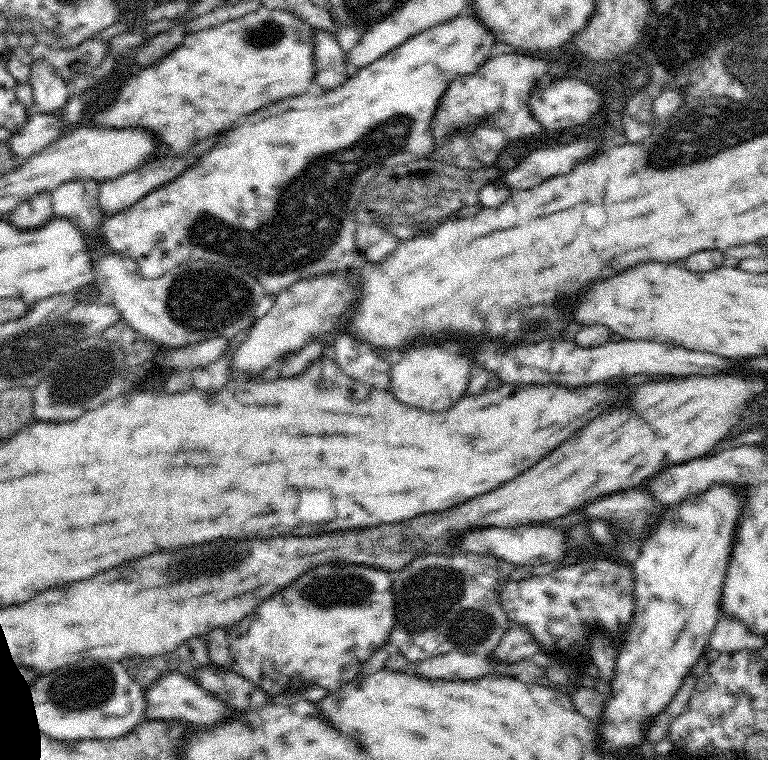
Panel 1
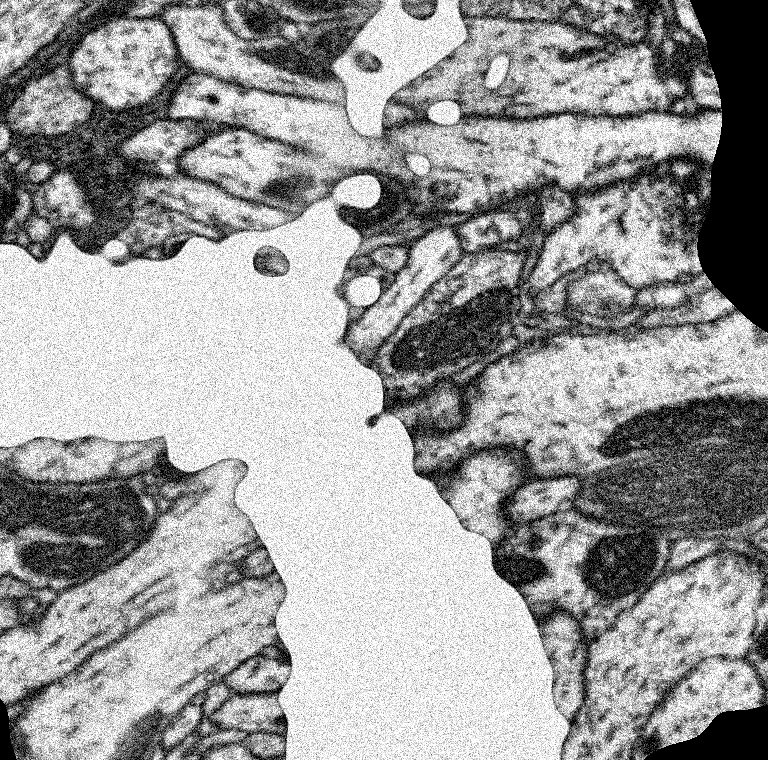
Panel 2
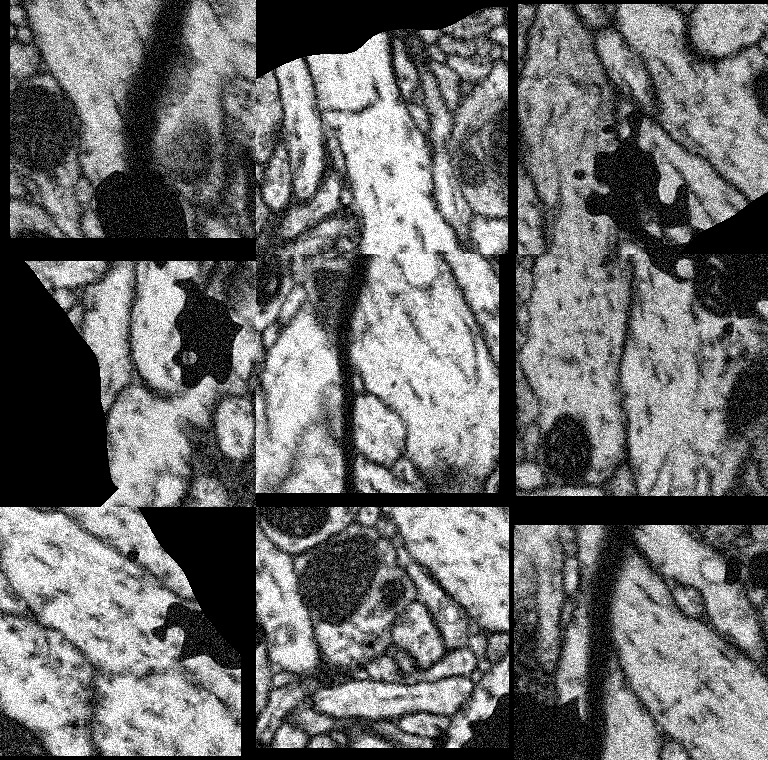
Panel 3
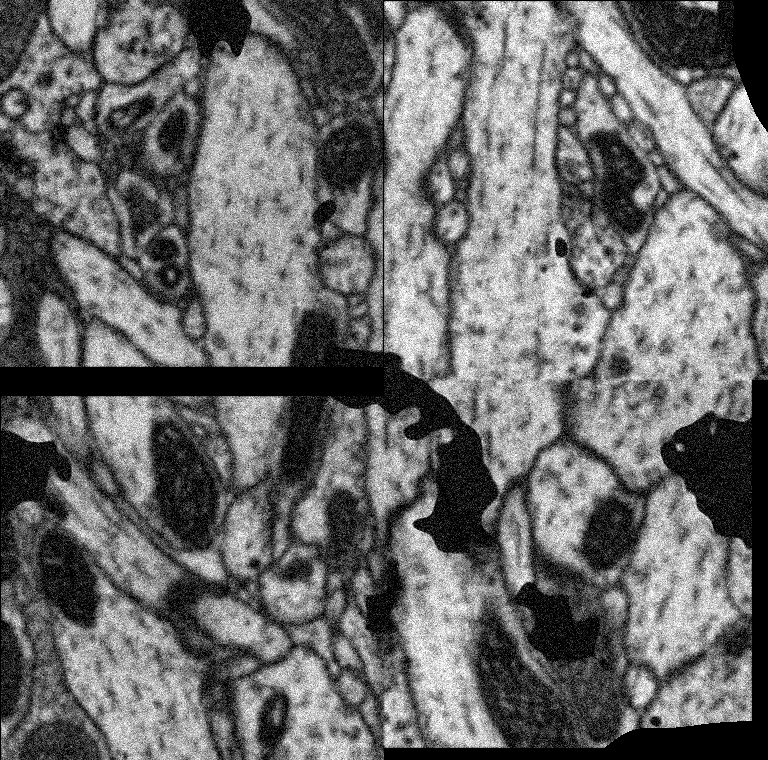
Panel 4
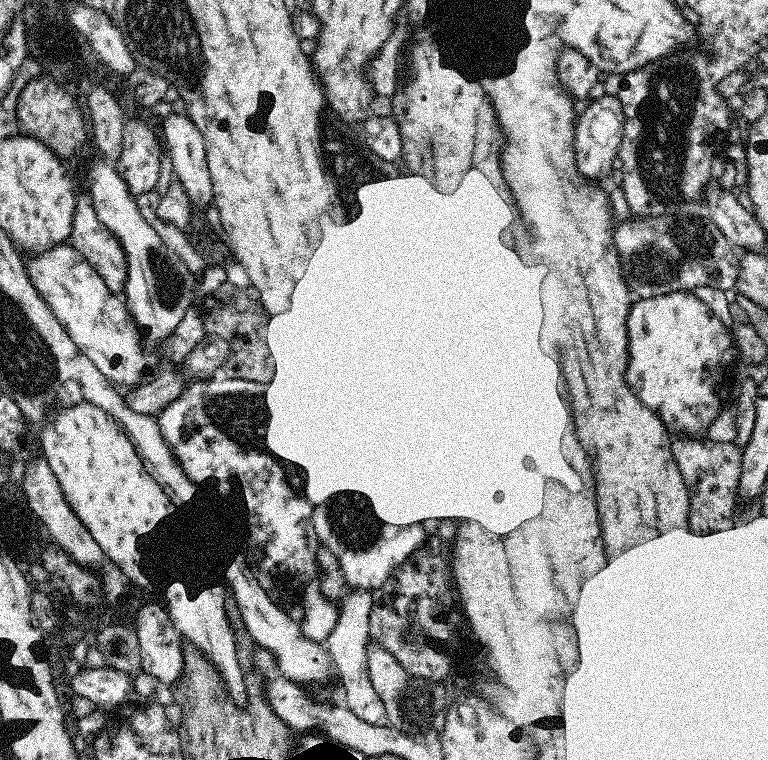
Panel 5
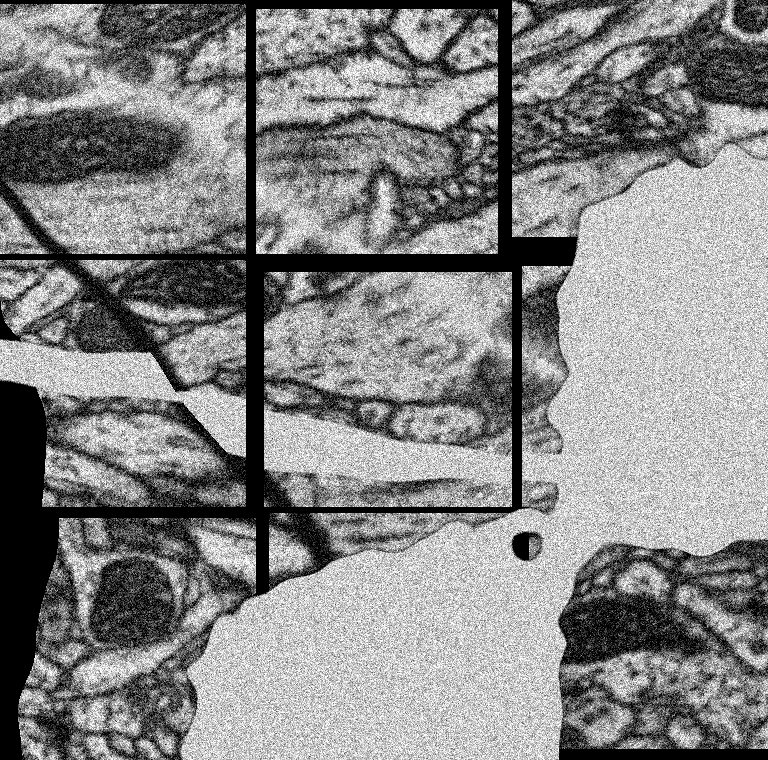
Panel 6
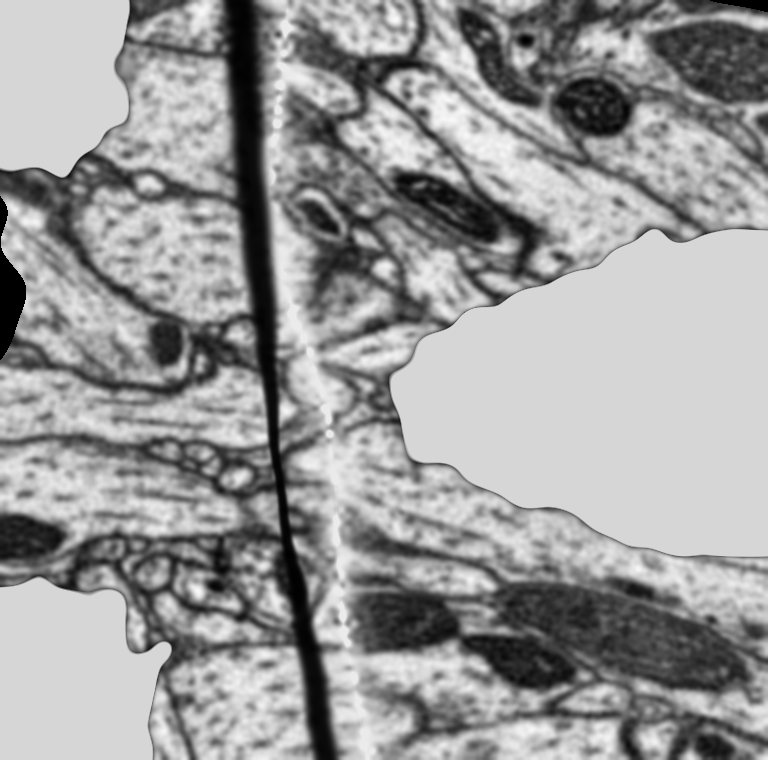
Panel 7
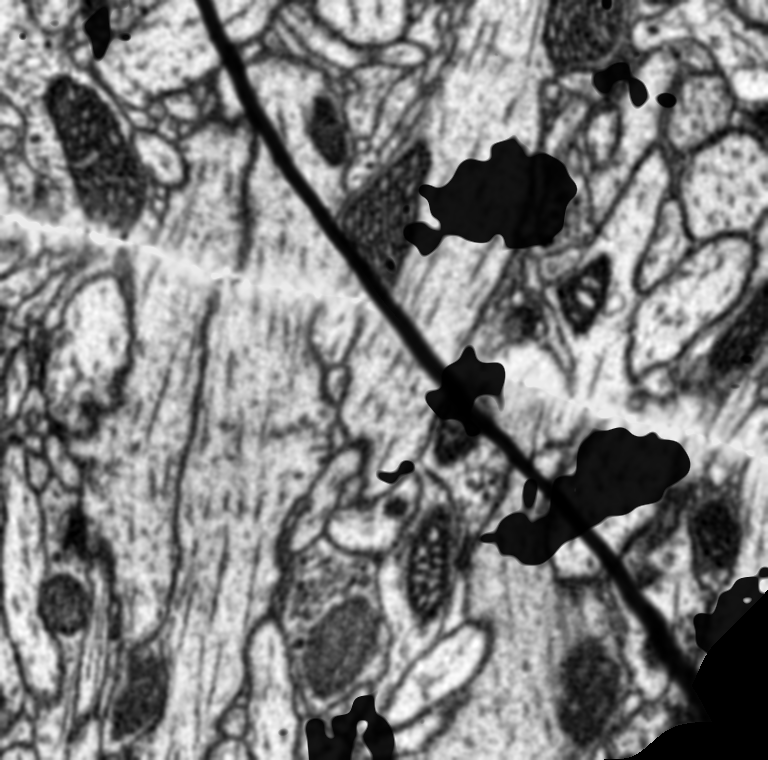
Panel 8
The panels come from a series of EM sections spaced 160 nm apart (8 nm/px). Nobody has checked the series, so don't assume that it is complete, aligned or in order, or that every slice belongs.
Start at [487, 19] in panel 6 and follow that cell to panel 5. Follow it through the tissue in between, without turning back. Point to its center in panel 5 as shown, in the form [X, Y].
[102, 250]

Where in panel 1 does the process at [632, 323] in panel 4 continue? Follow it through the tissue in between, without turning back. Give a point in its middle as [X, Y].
[526, 753]

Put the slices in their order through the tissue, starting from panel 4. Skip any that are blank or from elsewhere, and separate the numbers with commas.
4, 2, 7, 3, 1, 5, 8, 6

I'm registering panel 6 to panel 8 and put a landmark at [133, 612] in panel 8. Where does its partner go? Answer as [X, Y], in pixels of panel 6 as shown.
[196, 612]

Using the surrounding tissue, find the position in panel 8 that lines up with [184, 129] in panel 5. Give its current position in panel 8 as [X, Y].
[563, 143]

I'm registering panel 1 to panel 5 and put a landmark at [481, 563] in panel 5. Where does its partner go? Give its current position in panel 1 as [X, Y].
[156, 430]

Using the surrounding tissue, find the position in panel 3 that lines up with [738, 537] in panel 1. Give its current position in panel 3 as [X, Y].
[713, 102]

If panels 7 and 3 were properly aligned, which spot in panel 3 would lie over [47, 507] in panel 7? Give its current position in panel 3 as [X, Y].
[721, 77]

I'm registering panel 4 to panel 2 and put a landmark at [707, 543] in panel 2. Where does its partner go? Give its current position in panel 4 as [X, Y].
[624, 605]

